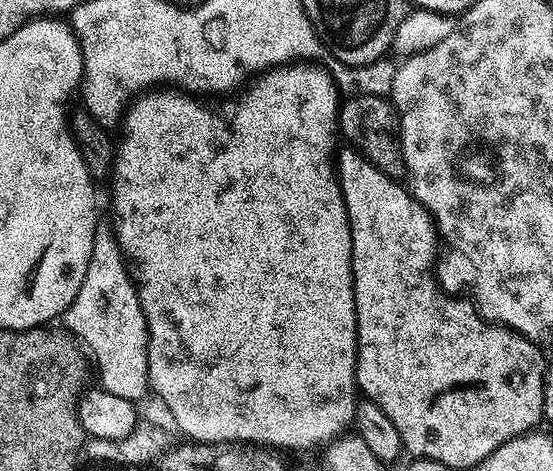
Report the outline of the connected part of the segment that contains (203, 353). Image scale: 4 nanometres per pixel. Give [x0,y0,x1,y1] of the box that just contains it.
[112,66,358,450]

